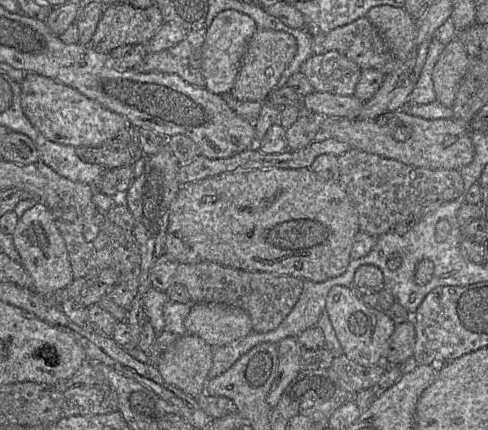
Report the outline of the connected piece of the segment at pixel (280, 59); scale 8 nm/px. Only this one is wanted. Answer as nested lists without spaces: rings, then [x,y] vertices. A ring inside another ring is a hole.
[[[257,29],[247,43],[230,94],[240,101],[265,102],[296,53],[297,41],[291,34],[272,29]]]

